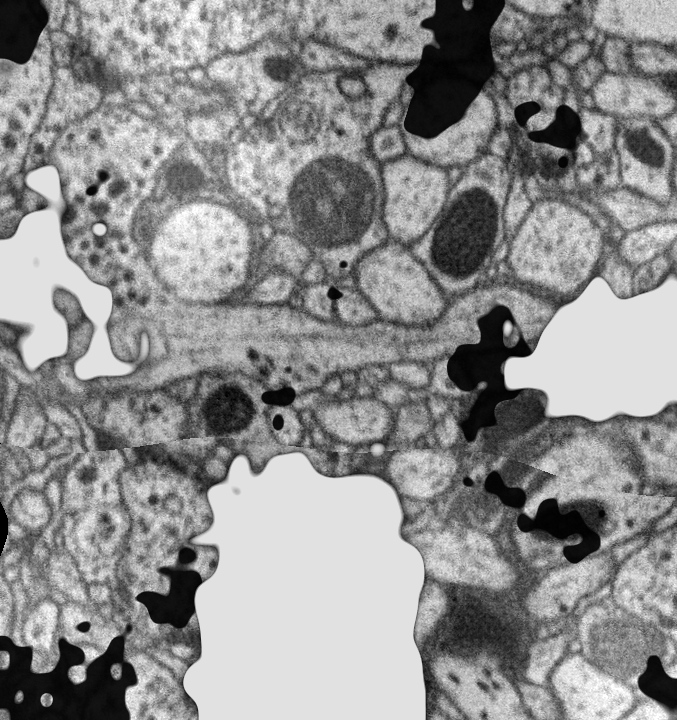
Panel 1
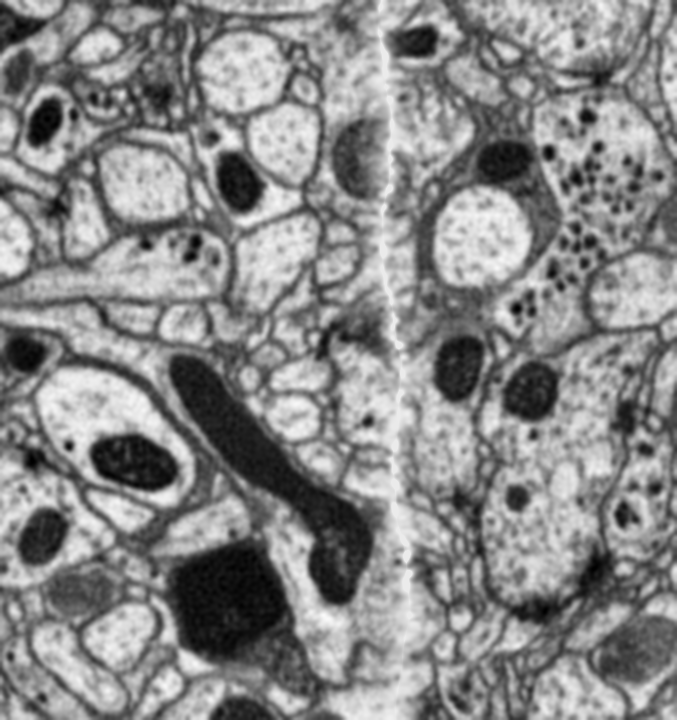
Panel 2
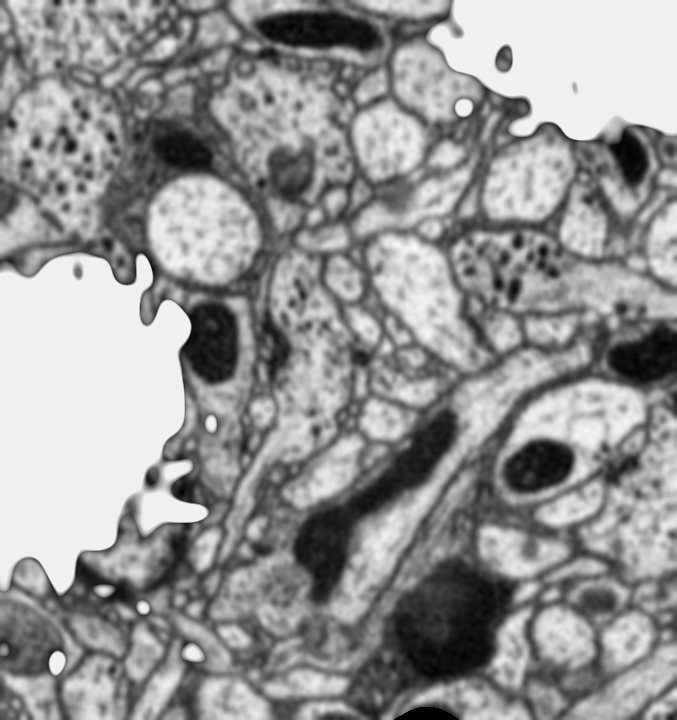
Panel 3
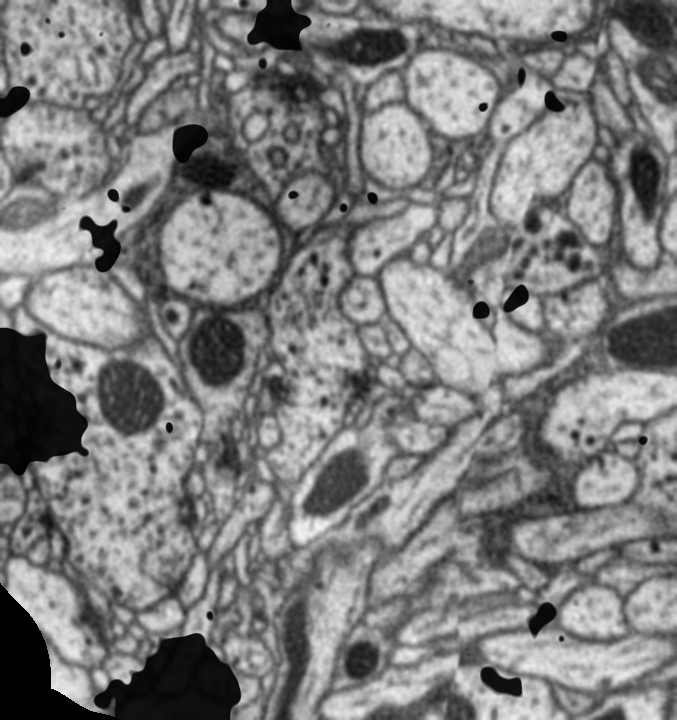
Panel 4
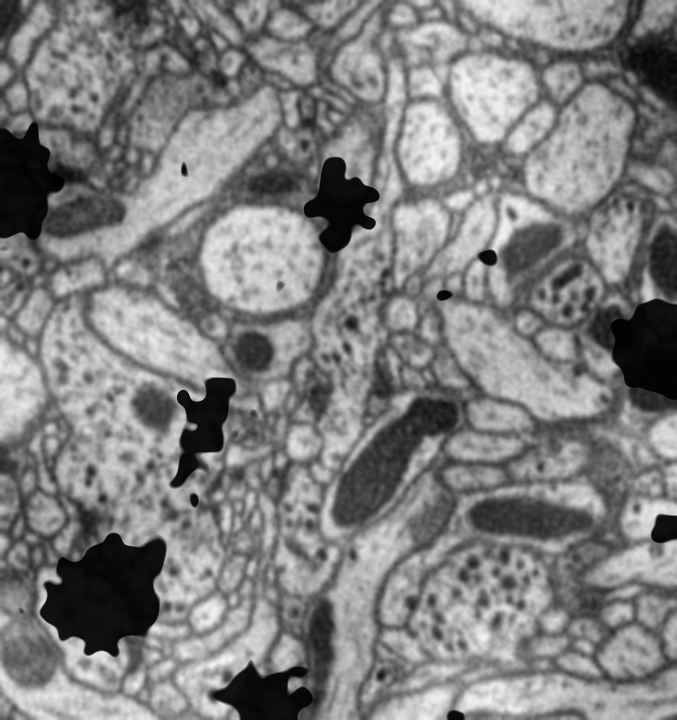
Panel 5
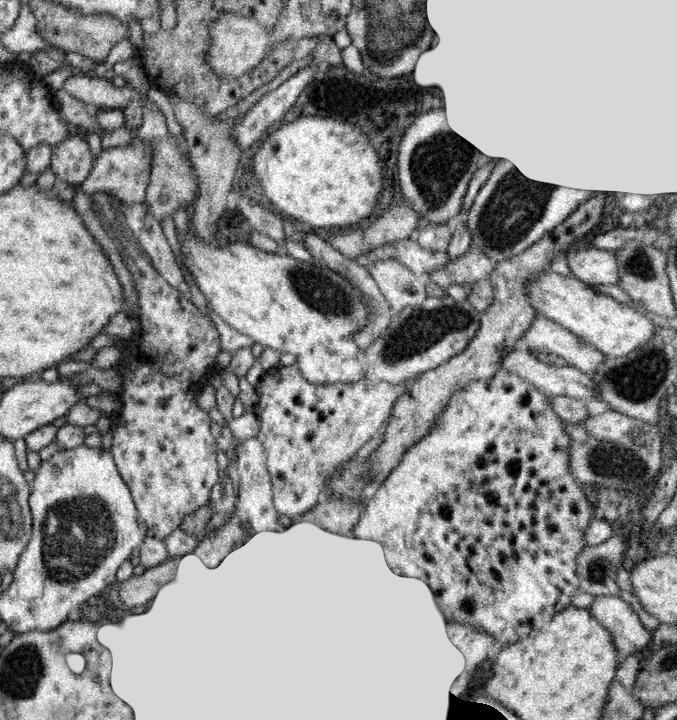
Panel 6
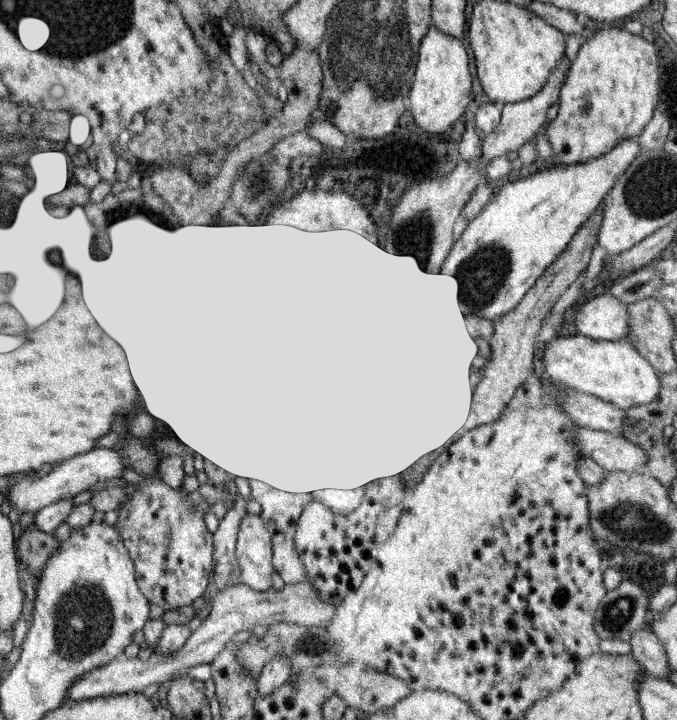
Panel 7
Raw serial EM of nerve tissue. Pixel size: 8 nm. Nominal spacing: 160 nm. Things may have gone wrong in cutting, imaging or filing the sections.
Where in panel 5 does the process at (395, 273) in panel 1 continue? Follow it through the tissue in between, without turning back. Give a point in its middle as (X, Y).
(541, 374)

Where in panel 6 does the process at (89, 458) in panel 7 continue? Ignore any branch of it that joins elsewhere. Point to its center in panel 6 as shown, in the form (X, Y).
(30, 406)

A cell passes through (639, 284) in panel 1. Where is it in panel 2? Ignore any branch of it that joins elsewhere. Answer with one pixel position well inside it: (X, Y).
(43, 218)

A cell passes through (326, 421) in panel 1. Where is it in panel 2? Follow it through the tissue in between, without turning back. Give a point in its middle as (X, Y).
(311, 375)

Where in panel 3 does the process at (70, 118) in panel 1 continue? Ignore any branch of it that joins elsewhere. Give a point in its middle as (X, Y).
(16, 79)

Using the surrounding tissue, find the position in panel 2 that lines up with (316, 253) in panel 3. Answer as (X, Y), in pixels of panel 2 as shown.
(345, 245)

